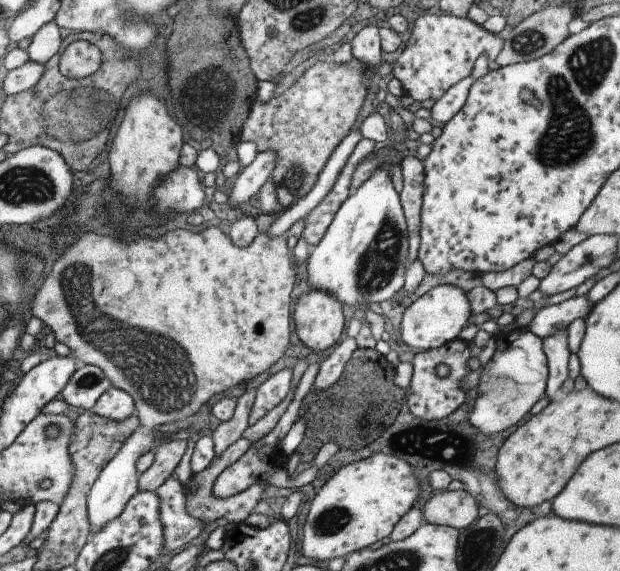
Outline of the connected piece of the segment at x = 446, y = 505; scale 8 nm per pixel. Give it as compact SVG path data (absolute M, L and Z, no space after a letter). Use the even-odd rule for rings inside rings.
M444 490L435 492L422 507L428 524L450 526L461 530L478 519L476 498L466 490Z

